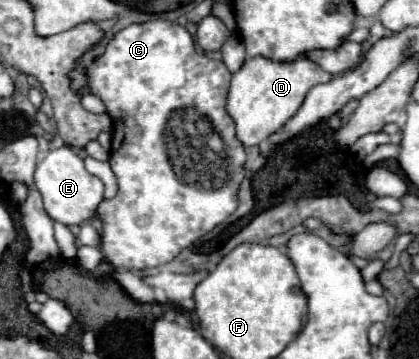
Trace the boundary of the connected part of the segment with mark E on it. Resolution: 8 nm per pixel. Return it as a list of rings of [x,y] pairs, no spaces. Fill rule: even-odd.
[[[70,146],[48,150],[48,154],[36,166],[34,186],[42,194],[44,208],[48,212],[48,216],[56,222],[66,224],[66,226],[84,224],[84,222],[92,220],[98,204],[102,202],[102,192],[104,192],[102,180],[98,180],[96,176],[86,172],[84,162]]]

